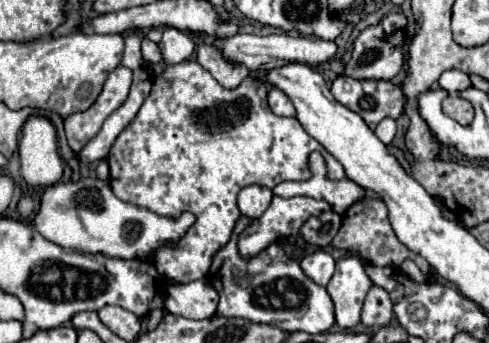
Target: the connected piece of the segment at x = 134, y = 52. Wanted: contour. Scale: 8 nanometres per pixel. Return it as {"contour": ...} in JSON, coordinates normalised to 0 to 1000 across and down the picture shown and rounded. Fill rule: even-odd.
{"contour":[[[278,99],[258,105],[258,140],[254,140],[254,169],[249,187],[266,204],[278,204],[294,187],[294,169],[286,157],[286,111]]]}

